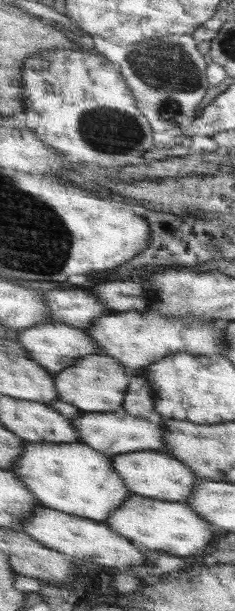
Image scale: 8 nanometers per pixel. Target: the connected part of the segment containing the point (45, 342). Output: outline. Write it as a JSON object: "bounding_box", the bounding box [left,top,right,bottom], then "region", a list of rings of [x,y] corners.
{"bounding_box":[18,323,102,373],"region":[[[40,323],[36,327],[22,330],[18,341],[28,348],[30,358],[34,358],[34,360],[40,362],[40,364],[46,366],[49,370],[57,373],[76,365],[76,361],[82,357],[100,354],[102,350],[102,344],[88,330],[66,323]]]}

